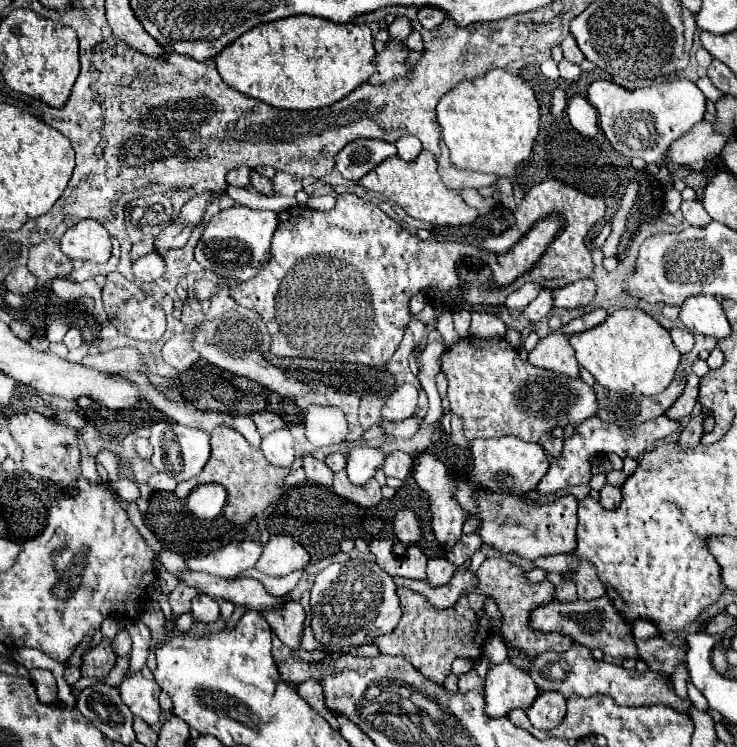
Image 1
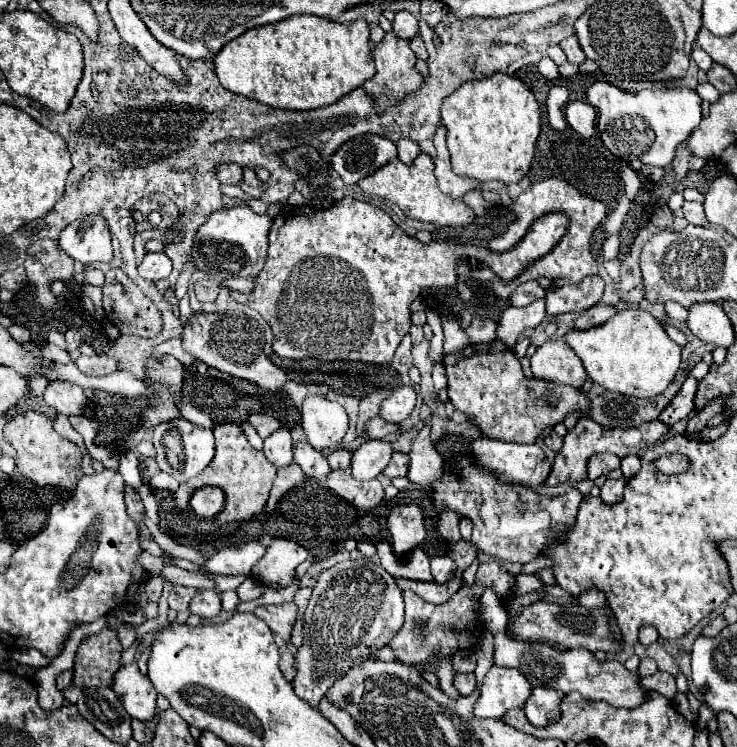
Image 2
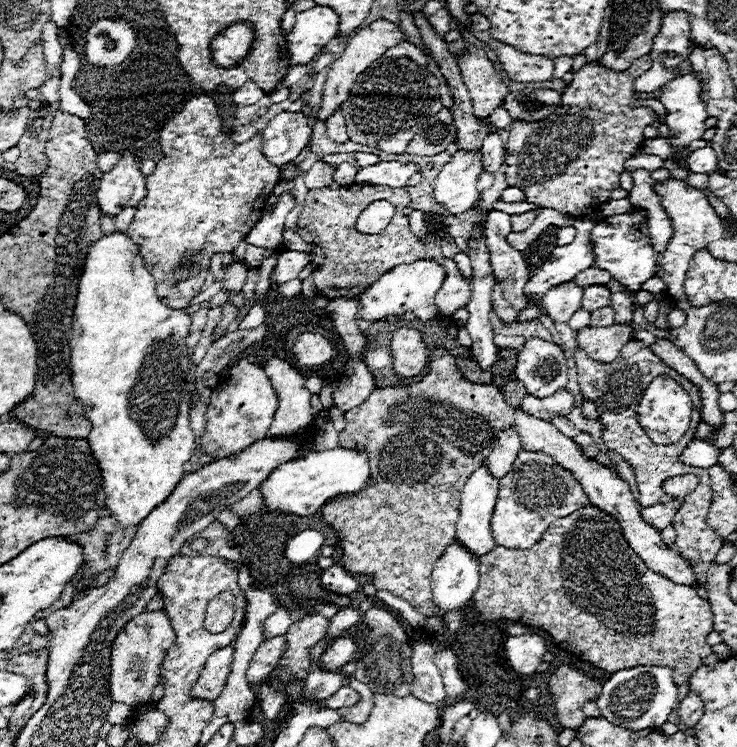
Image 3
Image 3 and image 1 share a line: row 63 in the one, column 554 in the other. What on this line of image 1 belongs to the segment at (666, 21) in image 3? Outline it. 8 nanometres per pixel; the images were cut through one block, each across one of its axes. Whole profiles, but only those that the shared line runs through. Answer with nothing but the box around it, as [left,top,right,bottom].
[528,644,690,712]

